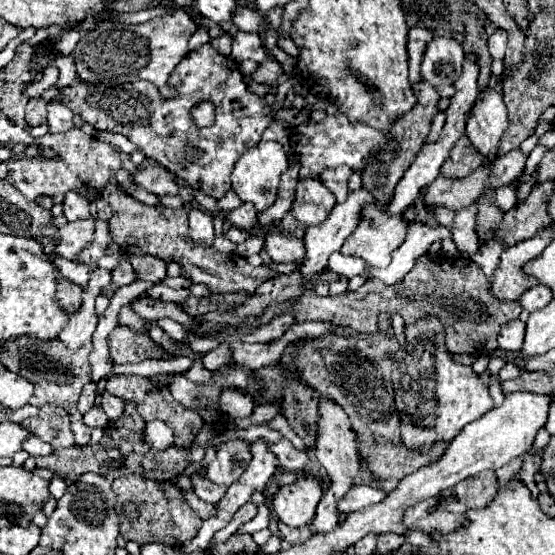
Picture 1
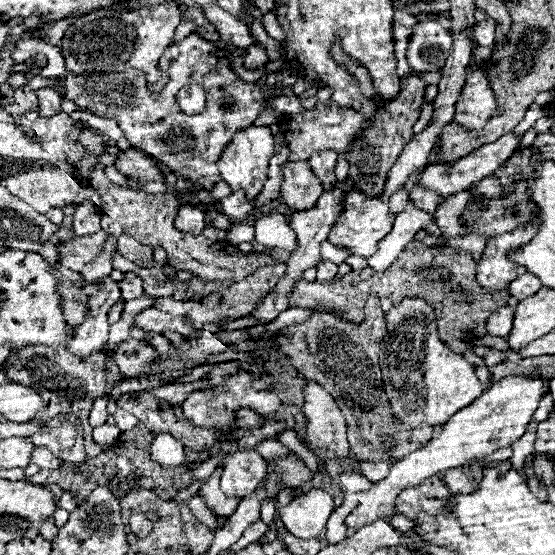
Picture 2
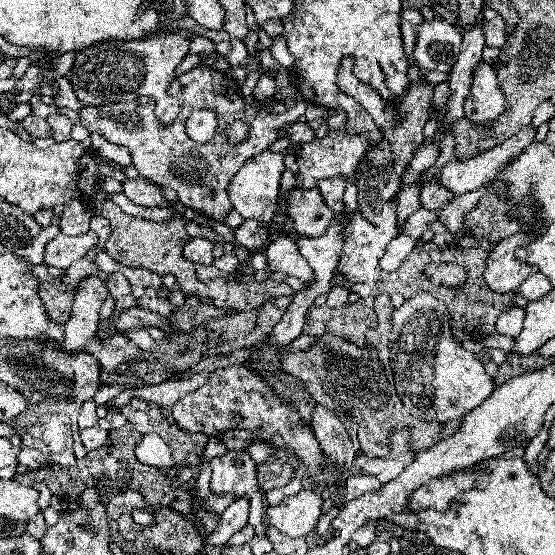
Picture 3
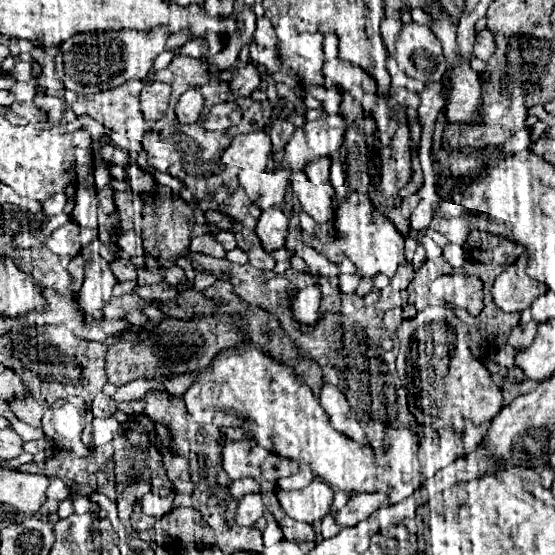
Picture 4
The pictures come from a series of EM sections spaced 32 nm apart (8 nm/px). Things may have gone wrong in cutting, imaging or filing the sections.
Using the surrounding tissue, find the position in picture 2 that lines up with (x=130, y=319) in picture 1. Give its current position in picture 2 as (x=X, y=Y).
(x=141, y=332)

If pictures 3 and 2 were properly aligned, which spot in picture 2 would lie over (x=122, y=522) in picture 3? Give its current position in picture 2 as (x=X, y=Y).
(x=133, y=521)

